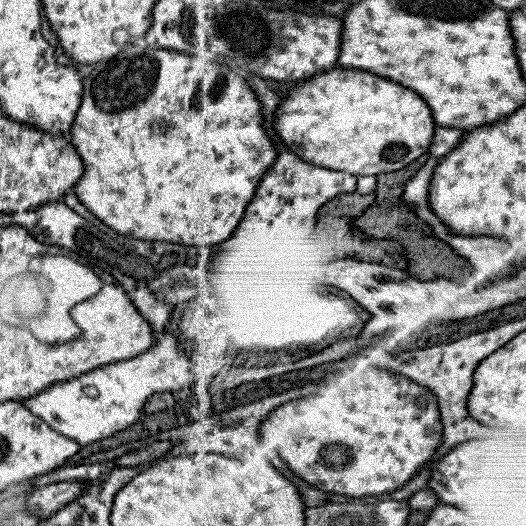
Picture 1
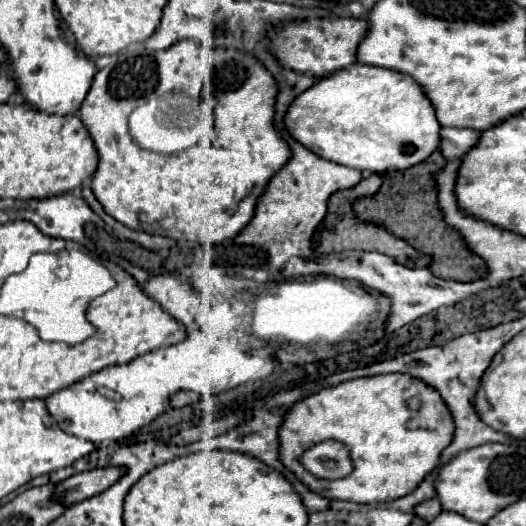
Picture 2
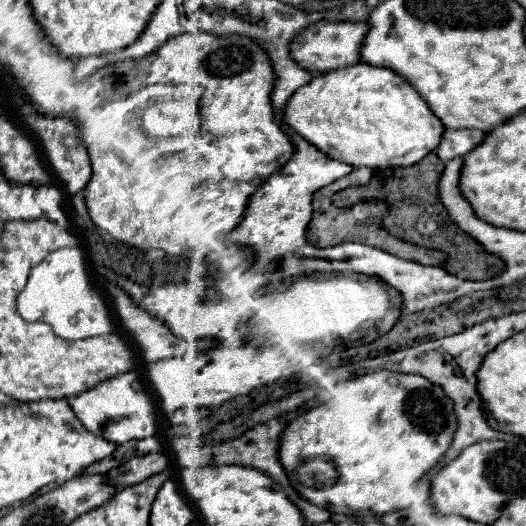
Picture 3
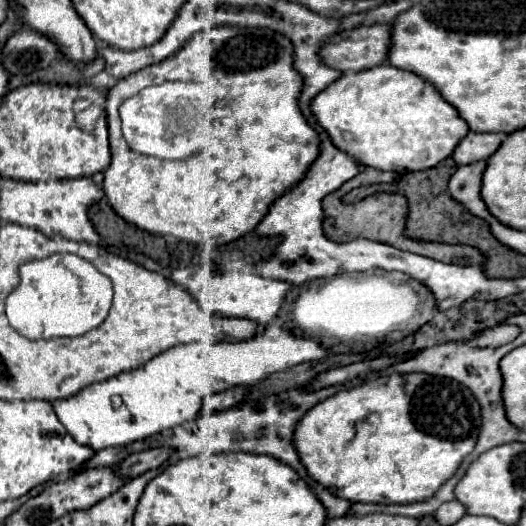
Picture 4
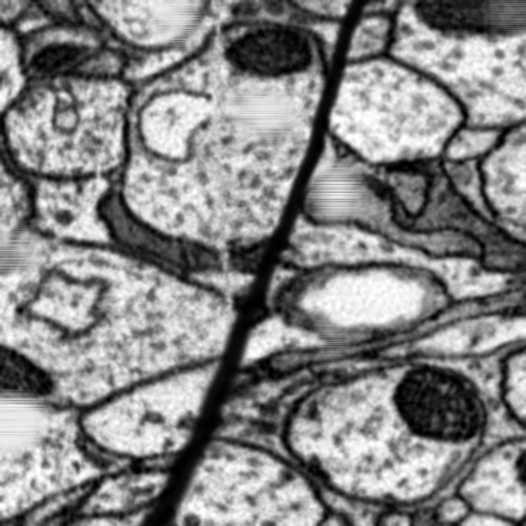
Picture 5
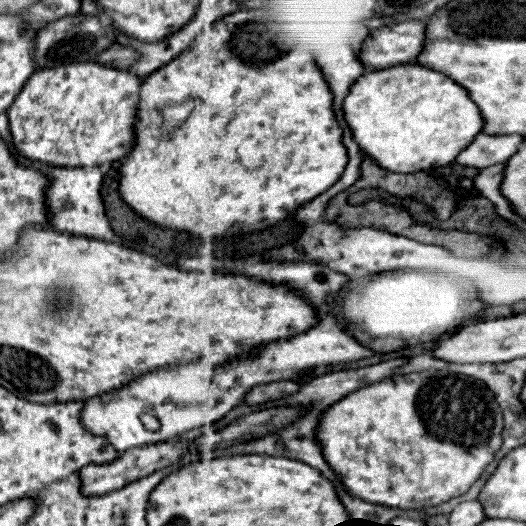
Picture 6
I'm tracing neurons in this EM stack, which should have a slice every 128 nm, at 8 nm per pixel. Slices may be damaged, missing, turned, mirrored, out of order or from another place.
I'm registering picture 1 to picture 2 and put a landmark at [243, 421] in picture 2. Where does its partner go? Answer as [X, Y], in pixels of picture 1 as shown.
[238, 425]

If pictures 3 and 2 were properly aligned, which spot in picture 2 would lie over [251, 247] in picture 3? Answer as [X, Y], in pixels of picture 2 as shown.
[267, 246]

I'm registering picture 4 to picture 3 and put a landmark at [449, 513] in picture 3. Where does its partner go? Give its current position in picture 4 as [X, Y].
[464, 513]

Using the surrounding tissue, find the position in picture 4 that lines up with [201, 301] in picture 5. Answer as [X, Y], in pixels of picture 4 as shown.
[182, 292]

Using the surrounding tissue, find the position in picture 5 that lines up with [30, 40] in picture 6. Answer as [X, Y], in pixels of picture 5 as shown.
[35, 42]

